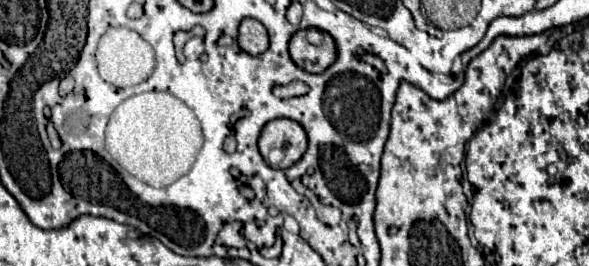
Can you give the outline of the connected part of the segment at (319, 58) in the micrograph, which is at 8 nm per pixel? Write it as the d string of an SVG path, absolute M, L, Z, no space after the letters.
M296 31L290 39L290 57L292 61L308 71L308 73L322 73L326 71L336 59L336 45L328 33L322 33L322 45L312 45L306 39L306 31Z

